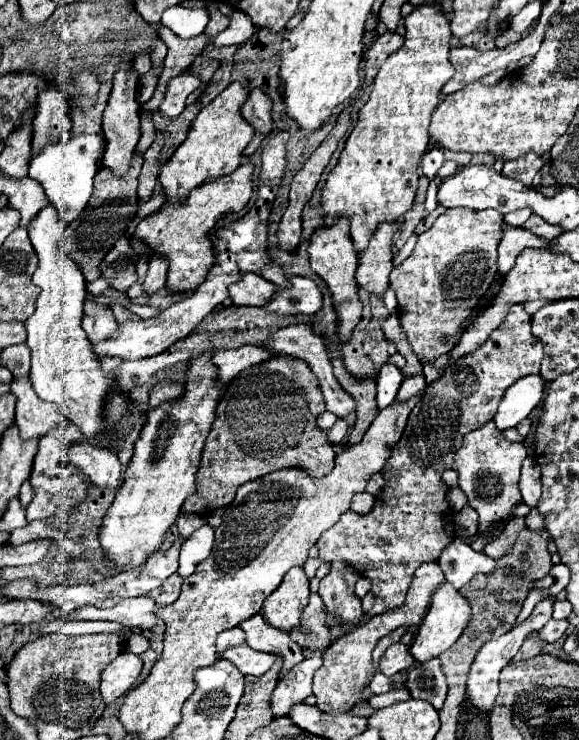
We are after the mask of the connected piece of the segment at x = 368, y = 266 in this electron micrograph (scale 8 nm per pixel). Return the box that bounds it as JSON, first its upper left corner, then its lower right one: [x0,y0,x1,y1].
[357,223,399,297]

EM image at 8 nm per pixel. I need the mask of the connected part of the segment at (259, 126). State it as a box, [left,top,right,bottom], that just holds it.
[241,89,271,155]

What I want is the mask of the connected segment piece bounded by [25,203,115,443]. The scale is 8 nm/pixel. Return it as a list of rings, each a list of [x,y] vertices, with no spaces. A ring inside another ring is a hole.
[[[47,203],[33,219],[35,221],[29,223],[29,239],[39,257],[33,283],[41,293],[33,317],[25,321],[25,343],[31,351],[31,383],[41,399],[59,405],[63,417],[73,421],[91,443],[97,443],[99,439],[109,437],[105,403],[111,389],[115,389],[115,381],[101,369],[99,357],[93,357],[91,341],[81,327],[87,283],[79,265],[63,247],[65,223],[59,221],[59,213],[51,203]]]

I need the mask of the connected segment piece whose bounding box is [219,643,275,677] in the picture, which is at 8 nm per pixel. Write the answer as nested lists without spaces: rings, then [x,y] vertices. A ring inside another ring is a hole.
[[[235,645],[235,647],[229,647],[225,649],[221,655],[221,659],[227,659],[227,661],[233,661],[235,667],[243,673],[243,675],[263,675],[267,673],[267,669],[271,669],[275,657],[271,653],[261,653],[261,651],[255,651],[251,649],[249,645]]]

